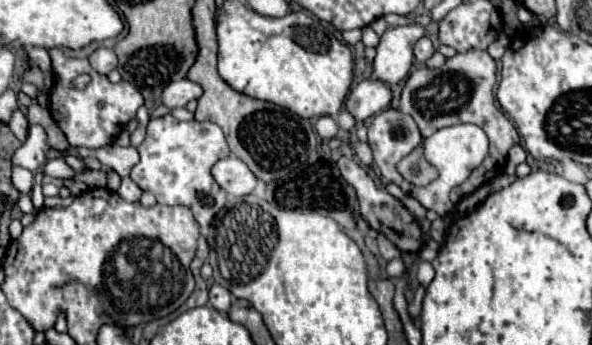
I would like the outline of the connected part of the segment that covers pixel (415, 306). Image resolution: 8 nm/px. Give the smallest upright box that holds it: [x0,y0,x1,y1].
[409,286,425,320]

